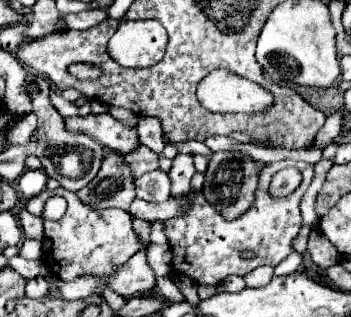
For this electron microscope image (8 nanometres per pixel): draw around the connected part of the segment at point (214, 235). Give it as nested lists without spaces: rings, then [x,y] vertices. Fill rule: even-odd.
[[[178,155],[174,159],[174,165],[170,169],[170,181],[172,181],[172,197],[188,197],[190,199],[190,209],[182,217],[174,217],[164,221],[166,227],[166,237],[172,249],[172,267],[174,271],[194,279],[200,285],[218,285],[222,283],[228,275],[246,275],[252,269],[260,265],[278,265],[282,259],[286,259],[292,253],[292,241],[298,235],[302,227],[302,217],[300,217],[300,197],[308,189],[312,177],[314,177],[314,165],[302,163],[302,161],[280,161],[272,167],[264,167],[260,173],[258,189],[256,189],[256,201],[248,209],[248,213],[242,213],[234,221],[226,221],[220,217],[220,213],[210,211],[208,201],[204,199],[202,193],[196,193],[190,185],[190,179],[194,175],[194,163],[192,155]],[[284,167],[298,167],[302,173],[302,183],[300,187],[282,199],[274,199],[270,195],[270,181],[272,177],[284,169]],[[244,251],[254,251],[256,257],[252,261],[246,261],[242,257]]]

